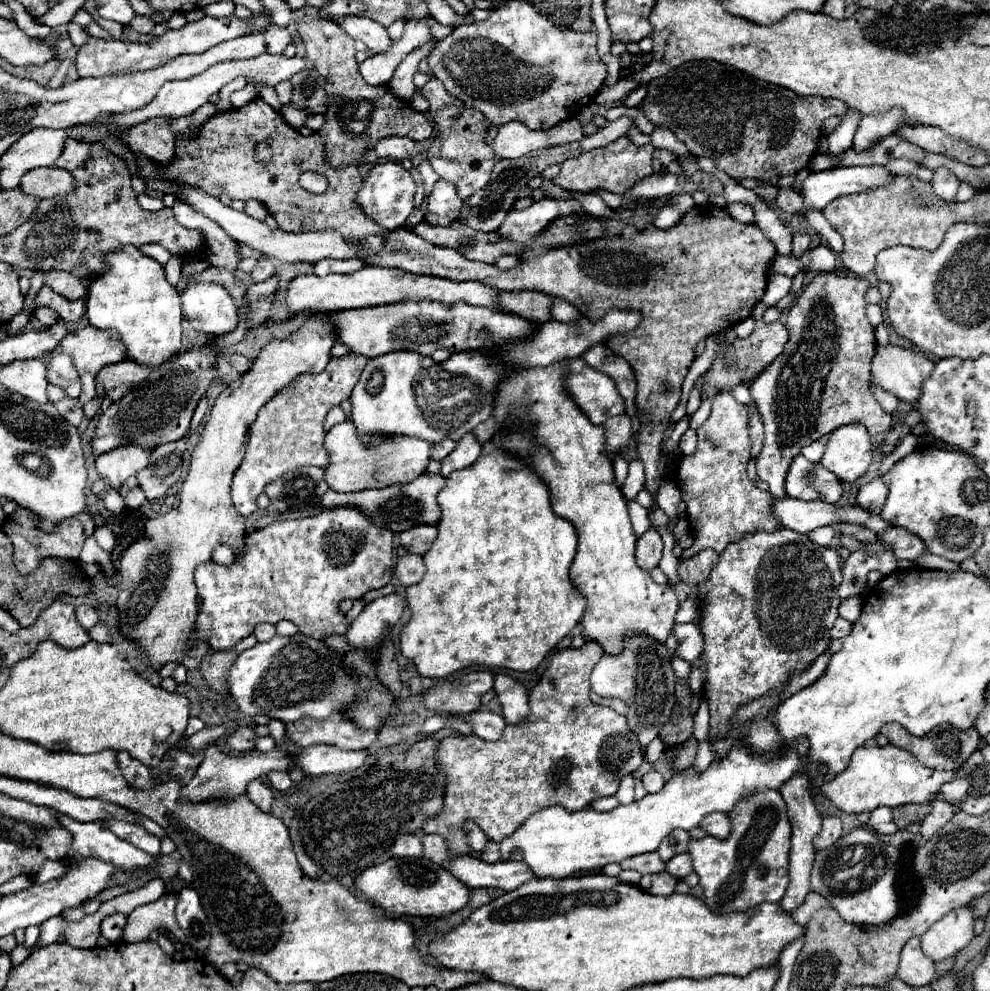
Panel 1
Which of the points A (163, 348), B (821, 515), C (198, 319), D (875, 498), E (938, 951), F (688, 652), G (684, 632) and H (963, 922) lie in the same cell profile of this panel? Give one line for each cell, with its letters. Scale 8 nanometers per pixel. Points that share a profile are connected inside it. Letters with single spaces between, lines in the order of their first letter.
A
B
C
D
E H
F G

